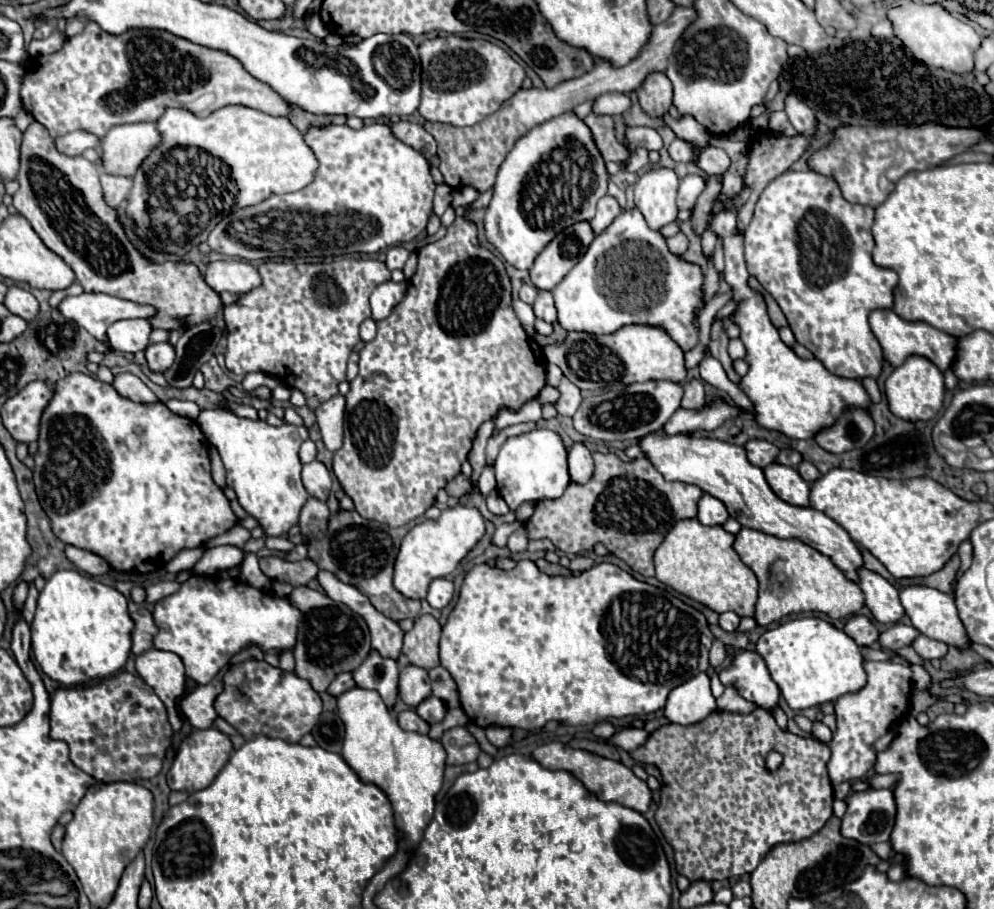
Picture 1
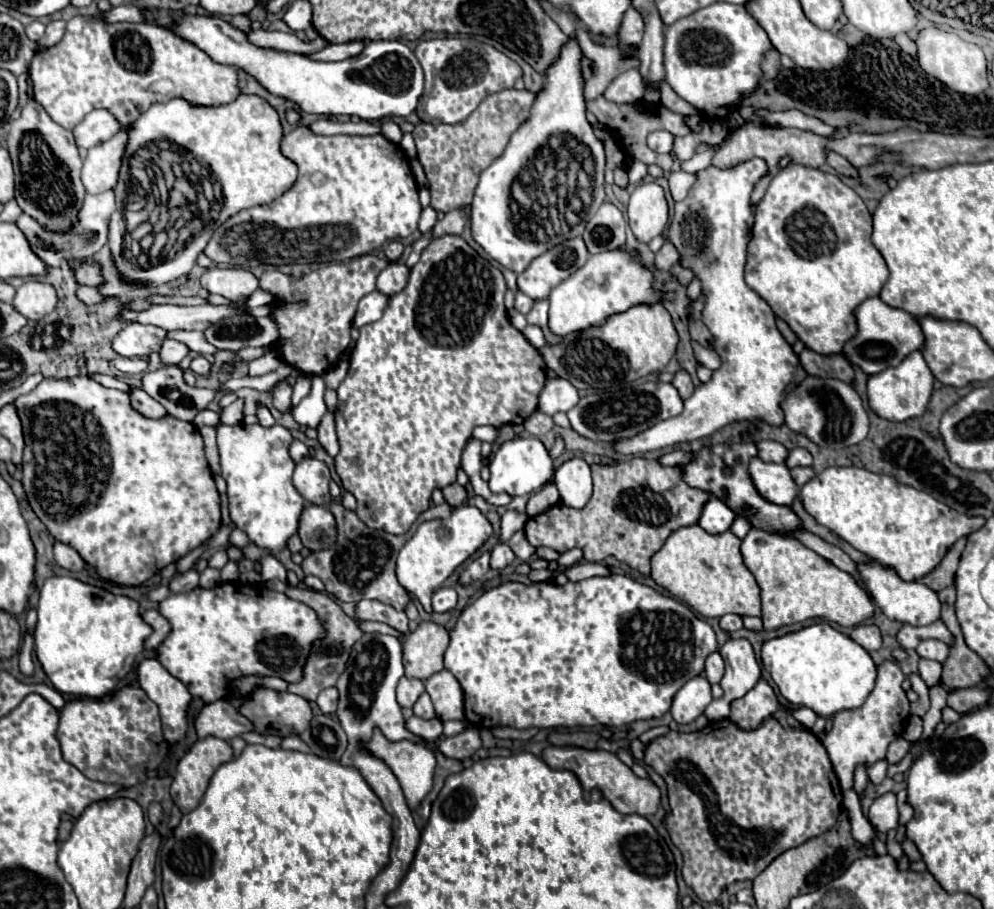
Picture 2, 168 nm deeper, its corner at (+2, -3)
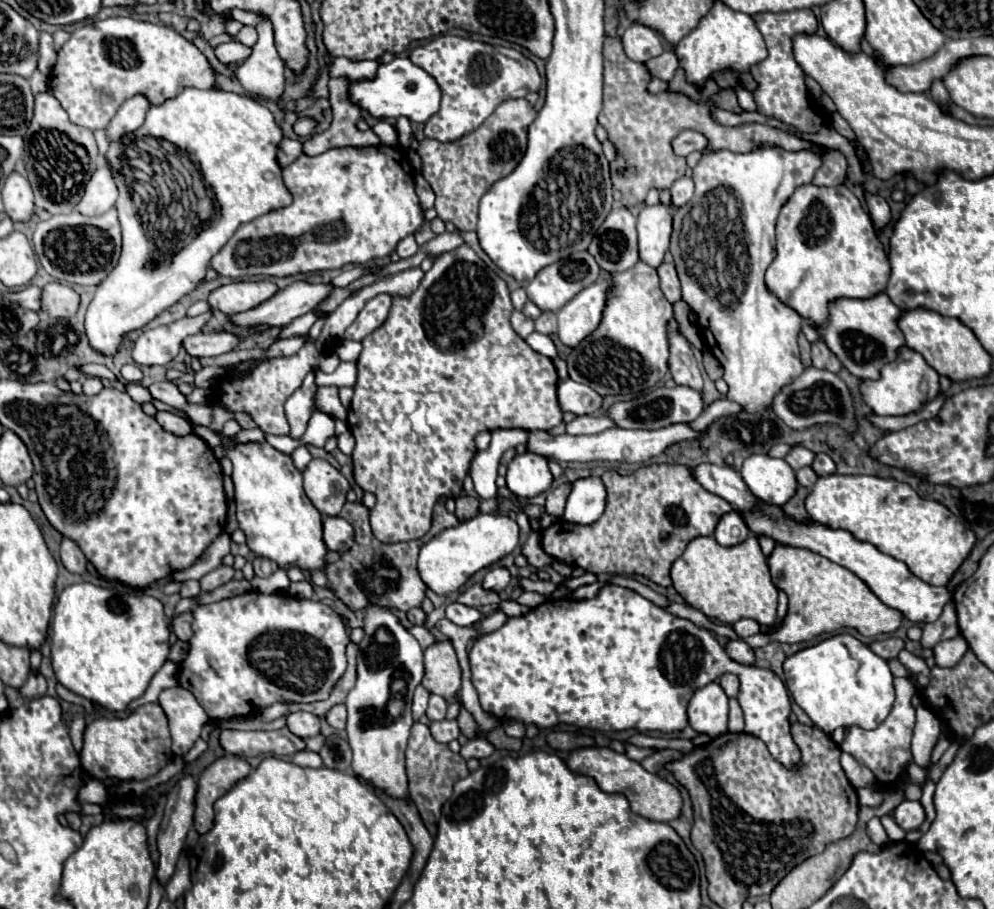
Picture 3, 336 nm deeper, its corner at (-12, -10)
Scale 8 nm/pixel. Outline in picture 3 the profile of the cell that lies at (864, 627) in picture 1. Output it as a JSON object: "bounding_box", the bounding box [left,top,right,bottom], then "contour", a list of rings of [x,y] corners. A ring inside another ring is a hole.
{"bounding_box":[871,638,905,660],"contour":[[[885,638],[885,640],[877,640],[871,644],[871,650],[881,656],[883,660],[891,660],[897,658],[897,654],[905,648],[905,642],[901,638]]]}

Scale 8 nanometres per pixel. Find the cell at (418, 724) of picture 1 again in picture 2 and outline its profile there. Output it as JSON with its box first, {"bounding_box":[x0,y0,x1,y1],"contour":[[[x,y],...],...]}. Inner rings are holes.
{"bounding_box":[405,717,443,741],"contour":[[[411,717],[407,719],[405,727],[413,733],[413,735],[419,735],[427,741],[437,741],[441,737],[441,731],[443,731],[443,723],[435,717],[435,719],[421,719],[421,717]]]}

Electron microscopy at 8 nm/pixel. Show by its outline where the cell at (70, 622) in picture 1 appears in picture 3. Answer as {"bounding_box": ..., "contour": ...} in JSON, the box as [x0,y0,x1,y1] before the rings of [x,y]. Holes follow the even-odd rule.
{"bounding_box":[51,582,169,712],"contour":[[[89,582],[67,586],[55,604],[51,632],[51,658],[59,684],[113,712],[127,710],[169,656],[153,652],[159,642],[169,642],[163,604],[141,592],[117,592]]]}

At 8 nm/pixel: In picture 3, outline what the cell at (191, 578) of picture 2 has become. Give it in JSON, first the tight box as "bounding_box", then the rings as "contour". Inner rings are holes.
{"bounding_box":[201,566,235,590],"contour":[[[219,566],[217,570],[213,570],[201,578],[201,590],[215,590],[217,586],[233,580],[233,576],[235,576],[233,566]]]}

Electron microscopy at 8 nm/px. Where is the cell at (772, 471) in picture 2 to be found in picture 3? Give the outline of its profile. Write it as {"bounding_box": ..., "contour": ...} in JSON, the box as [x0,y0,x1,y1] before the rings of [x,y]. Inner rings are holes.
{"bounding_box":[741,454,797,506],"contour":[[[751,454],[741,466],[747,488],[763,502],[783,506],[797,490],[795,472],[785,460],[767,454]]]}

